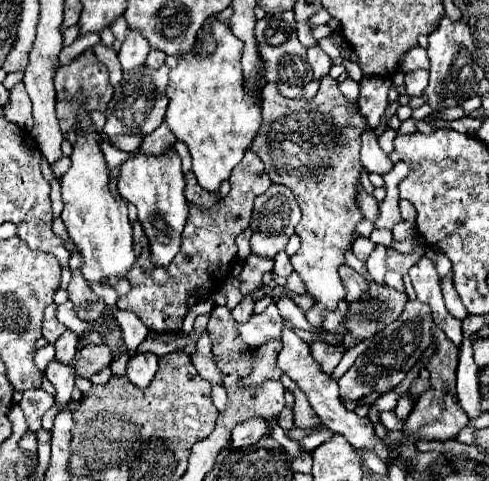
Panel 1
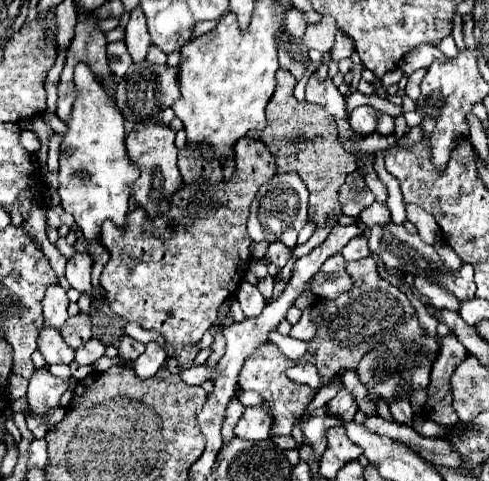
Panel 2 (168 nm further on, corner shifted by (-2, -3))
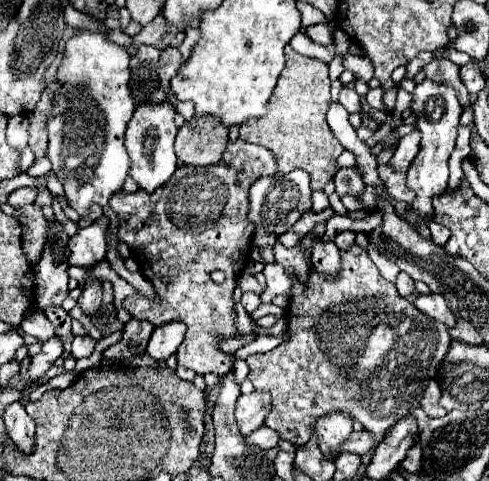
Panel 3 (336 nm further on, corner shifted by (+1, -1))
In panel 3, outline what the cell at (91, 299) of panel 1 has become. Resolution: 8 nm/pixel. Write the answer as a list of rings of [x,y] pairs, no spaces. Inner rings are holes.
[[[99,217],[95,223],[79,229],[69,239],[71,265],[89,267],[89,265],[95,265],[95,263],[103,261],[103,257],[107,253],[107,243],[105,243],[107,227],[109,227],[109,219]]]

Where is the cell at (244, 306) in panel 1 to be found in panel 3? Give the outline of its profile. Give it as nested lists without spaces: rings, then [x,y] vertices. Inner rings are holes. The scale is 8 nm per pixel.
[[[243,293],[243,297],[241,297],[241,301],[243,301],[243,307],[245,307],[245,311],[247,313],[253,313],[259,305],[261,305],[261,299],[259,299],[259,295],[257,293]]]

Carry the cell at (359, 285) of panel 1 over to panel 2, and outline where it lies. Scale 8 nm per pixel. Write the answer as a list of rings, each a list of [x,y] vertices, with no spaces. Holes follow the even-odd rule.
[[[342,255],[330,257],[312,279],[312,293],[320,299],[334,301],[338,295],[350,291],[354,281],[346,273],[346,261]]]

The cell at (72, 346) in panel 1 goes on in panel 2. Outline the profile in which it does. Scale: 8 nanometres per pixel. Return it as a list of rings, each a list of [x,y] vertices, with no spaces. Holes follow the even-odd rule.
[[[80,313],[76,317],[68,317],[68,321],[62,325],[60,333],[62,333],[62,337],[70,349],[78,349],[82,343],[86,343],[92,337],[90,327],[92,327],[90,317]]]

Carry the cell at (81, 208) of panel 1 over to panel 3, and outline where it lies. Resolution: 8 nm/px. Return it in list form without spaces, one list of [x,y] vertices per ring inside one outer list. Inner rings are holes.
[[[79,29],[65,43],[65,57],[59,65],[57,95],[47,115],[49,149],[53,171],[65,185],[69,205],[83,217],[93,203],[107,205],[111,195],[123,187],[129,171],[125,151],[125,129],[133,117],[135,103],[129,89],[131,69],[125,47],[107,39],[105,31]]]

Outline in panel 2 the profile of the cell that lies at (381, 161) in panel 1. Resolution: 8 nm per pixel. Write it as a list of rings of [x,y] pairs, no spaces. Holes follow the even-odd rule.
[[[360,105],[350,113],[350,125],[356,133],[370,135],[378,127],[378,117],[380,117],[378,109],[374,109],[370,105]]]

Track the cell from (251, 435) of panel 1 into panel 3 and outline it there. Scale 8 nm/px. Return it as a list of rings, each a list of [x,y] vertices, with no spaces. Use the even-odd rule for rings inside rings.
[[[253,391],[249,395],[241,395],[235,405],[235,419],[243,435],[253,433],[265,423],[265,417],[271,411],[271,397],[267,391]]]

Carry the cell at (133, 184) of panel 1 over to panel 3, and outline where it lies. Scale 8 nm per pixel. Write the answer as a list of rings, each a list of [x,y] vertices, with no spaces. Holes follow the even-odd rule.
[[[167,101],[155,103],[155,105],[139,105],[135,109],[133,119],[127,125],[125,147],[127,147],[127,153],[129,153],[129,161],[131,161],[129,175],[147,193],[161,187],[177,169],[177,155],[175,155],[175,149],[173,149],[177,125],[175,125],[173,117],[175,117],[175,109]]]

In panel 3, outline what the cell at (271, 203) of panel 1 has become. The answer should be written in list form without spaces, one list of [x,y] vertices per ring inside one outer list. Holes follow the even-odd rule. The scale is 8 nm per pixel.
[[[289,171],[281,177],[263,177],[259,179],[251,191],[249,191],[249,201],[251,201],[251,211],[249,211],[249,221],[255,223],[257,227],[263,227],[271,233],[285,233],[305,211],[311,209],[311,177],[301,171]]]

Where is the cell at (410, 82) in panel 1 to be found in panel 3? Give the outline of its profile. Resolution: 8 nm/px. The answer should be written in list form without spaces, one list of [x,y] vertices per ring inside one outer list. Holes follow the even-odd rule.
[[[433,59],[429,65],[425,65],[423,71],[425,71],[427,79],[455,87],[459,93],[459,103],[469,105],[469,93],[467,93],[463,81],[459,79],[459,67],[455,63],[447,61],[447,59]]]

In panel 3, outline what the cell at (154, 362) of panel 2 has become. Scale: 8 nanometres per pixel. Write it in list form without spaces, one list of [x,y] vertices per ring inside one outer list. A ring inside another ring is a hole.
[[[171,321],[167,325],[157,327],[147,345],[147,353],[157,361],[167,359],[169,355],[175,353],[175,349],[179,349],[179,345],[185,337],[185,331],[187,331],[187,327],[179,321]]]

